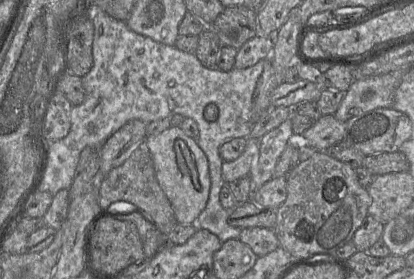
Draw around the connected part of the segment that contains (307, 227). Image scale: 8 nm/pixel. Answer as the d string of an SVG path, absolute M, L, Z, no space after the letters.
M317 151L306 160L300 160L286 175L287 197L277 208L276 234L280 247L293 257L307 257L314 253L332 254L352 240L356 230L368 215L371 197L367 188L360 185L355 169L339 161L327 151Z

